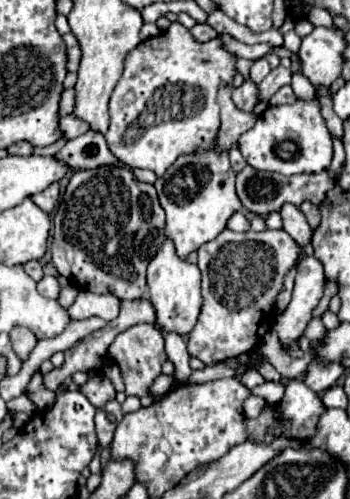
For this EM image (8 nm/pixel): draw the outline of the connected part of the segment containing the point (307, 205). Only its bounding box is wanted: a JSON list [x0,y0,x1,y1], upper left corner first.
[300,202,320,232]

